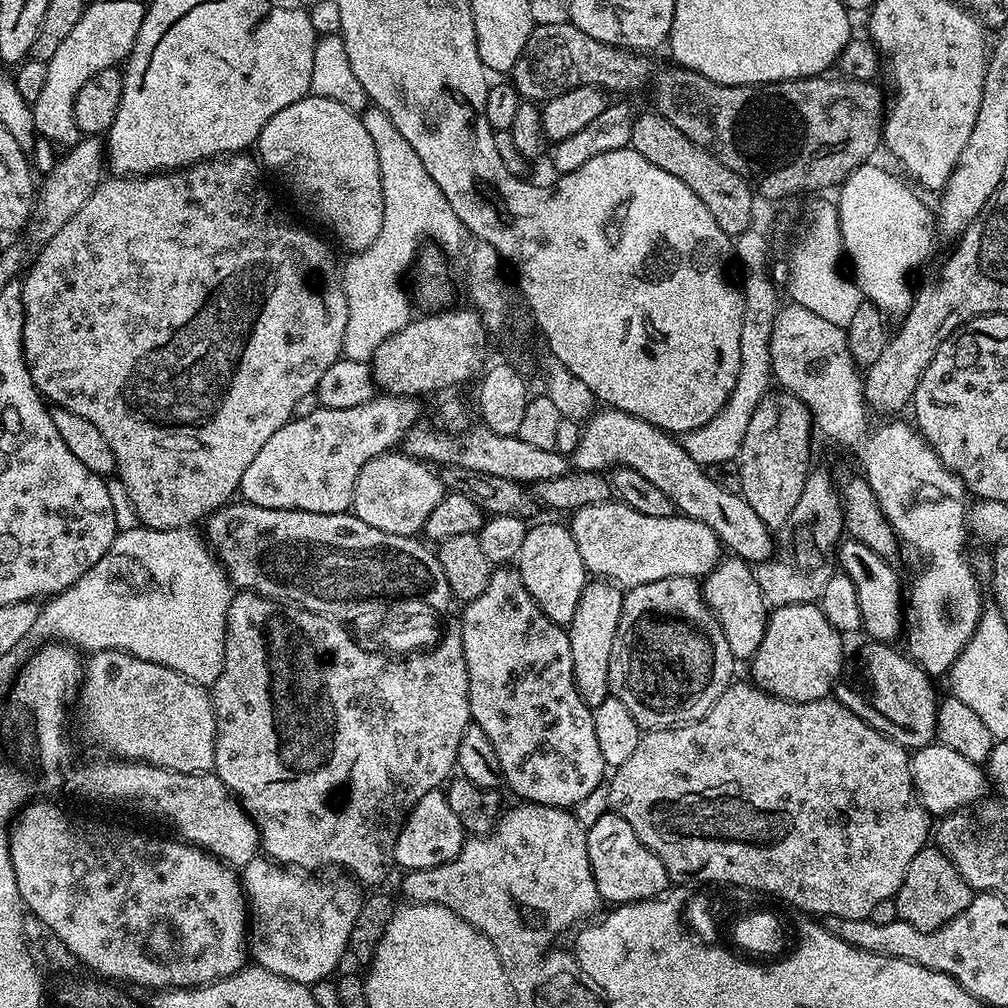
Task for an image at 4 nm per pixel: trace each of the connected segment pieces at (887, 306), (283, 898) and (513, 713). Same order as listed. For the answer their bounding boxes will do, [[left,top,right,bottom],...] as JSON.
[[839,164,934,318],[242,854,358,986],[458,566,606,809]]

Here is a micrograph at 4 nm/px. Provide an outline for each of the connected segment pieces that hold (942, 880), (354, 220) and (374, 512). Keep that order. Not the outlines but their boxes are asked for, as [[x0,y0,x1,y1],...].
[[896,846,974,932],[254,94,384,254],[351,450,446,536]]

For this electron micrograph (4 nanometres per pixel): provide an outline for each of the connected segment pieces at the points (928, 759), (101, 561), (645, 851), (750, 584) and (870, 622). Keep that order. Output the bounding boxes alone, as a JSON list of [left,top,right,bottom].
[[910,742,990,814],[27,527,234,686],[586,810,670,905],[702,558,770,661],[838,538,902,642]]

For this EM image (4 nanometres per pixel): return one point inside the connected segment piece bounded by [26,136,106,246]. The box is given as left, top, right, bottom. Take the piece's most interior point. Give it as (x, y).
(70, 182)

